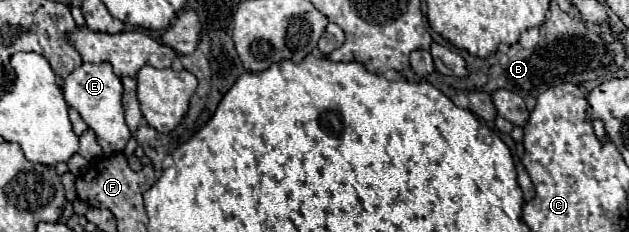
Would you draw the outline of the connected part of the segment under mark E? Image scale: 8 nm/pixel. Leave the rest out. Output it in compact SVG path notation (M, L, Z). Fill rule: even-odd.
M83 63L79 69L75 69L63 85L63 97L69 107L75 107L85 123L97 133L97 141L103 147L105 155L115 155L121 153L131 139L131 133L125 125L123 119L123 105L121 105L121 95L123 95L123 85L121 77L113 73L109 63Z

